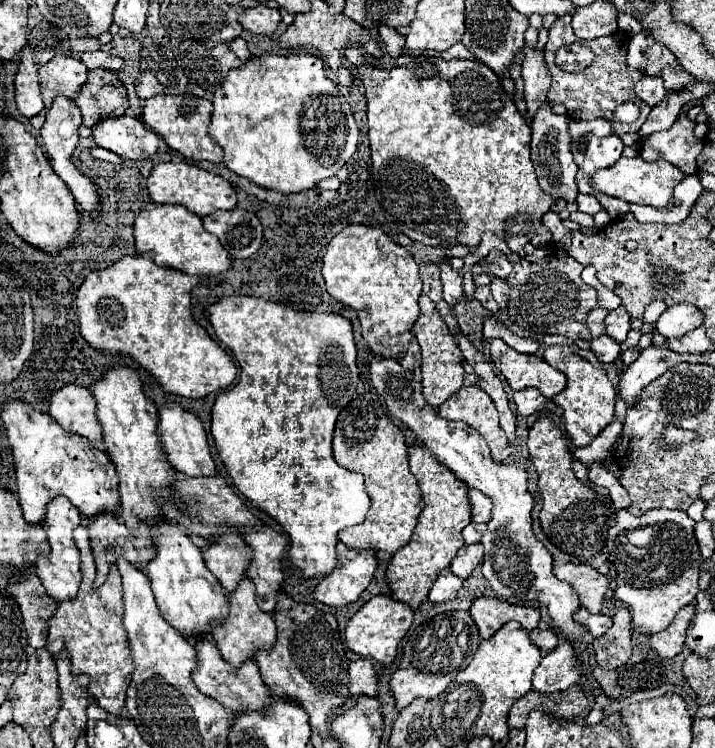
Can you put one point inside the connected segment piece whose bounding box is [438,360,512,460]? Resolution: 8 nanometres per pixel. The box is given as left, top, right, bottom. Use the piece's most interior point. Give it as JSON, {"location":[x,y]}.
{"location":[471,404]}

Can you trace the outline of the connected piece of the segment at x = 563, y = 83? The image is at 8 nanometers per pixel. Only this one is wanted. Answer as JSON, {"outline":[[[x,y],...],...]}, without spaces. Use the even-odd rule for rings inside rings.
{"outline":[[[564,14],[560,18],[556,18],[556,22],[550,26],[550,38],[548,38],[548,44],[546,44],[546,64],[548,64],[548,70],[552,74],[552,86],[548,90],[548,100],[550,104],[562,104],[568,108],[568,116],[574,118],[574,120],[594,120],[598,116],[610,120],[612,124],[612,130],[614,134],[622,136],[626,132],[638,132],[640,126],[644,124],[648,112],[650,112],[650,106],[640,102],[640,98],[634,94],[634,86],[636,82],[644,76],[644,72],[640,70],[632,70],[630,66],[626,66],[626,34],[624,32],[614,32],[614,34],[608,34],[608,36],[602,36],[602,38],[596,38],[596,40],[578,40],[572,32],[572,16],[570,14]],[[574,42],[580,42],[584,46],[588,46],[596,58],[590,66],[586,66],[582,72],[566,72],[562,70],[556,62],[554,62],[554,54],[560,46],[564,44],[574,44]],[[622,102],[634,102],[636,106],[640,106],[642,114],[640,118],[634,122],[634,124],[622,124],[622,122],[614,122],[614,108]]]}

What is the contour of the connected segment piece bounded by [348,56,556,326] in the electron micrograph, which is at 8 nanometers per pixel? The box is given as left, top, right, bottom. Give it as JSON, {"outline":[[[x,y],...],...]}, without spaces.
{"outline":[[[414,56],[408,64],[392,68],[392,70],[378,70],[374,66],[360,66],[360,78],[362,78],[362,84],[366,90],[366,100],[368,100],[368,130],[370,130],[368,134],[370,134],[370,150],[372,150],[372,172],[376,178],[376,196],[378,196],[378,202],[380,202],[384,214],[348,214],[348,224],[350,226],[352,224],[364,224],[364,226],[372,226],[372,228],[382,228],[390,236],[392,242],[404,246],[414,256],[416,264],[420,266],[420,276],[424,282],[422,292],[436,304],[436,310],[446,320],[446,324],[456,326],[456,318],[452,314],[452,308],[442,298],[442,282],[440,282],[440,264],[438,262],[446,262],[450,258],[448,250],[456,244],[476,248],[486,230],[490,230],[498,238],[506,240],[510,250],[520,254],[520,250],[532,240],[532,236],[542,226],[544,212],[548,212],[556,202],[554,198],[544,194],[538,186],[538,178],[536,178],[530,156],[531,129],[528,128],[522,114],[518,112],[516,104],[512,102],[512,96],[504,90],[500,78],[482,62],[442,60],[442,58],[434,58],[434,56]]]}

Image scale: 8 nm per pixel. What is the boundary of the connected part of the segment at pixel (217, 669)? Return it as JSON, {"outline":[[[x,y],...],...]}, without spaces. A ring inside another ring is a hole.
{"outline":[[[208,636],[188,638],[188,640],[196,648],[196,656],[198,656],[196,670],[192,672],[192,680],[202,690],[202,694],[218,700],[226,710],[232,710],[232,712],[260,710],[270,700],[268,688],[262,682],[258,666],[254,660],[244,660],[242,666],[230,666],[228,662],[224,662],[224,658],[220,656],[220,652],[216,650],[214,642]]]}

